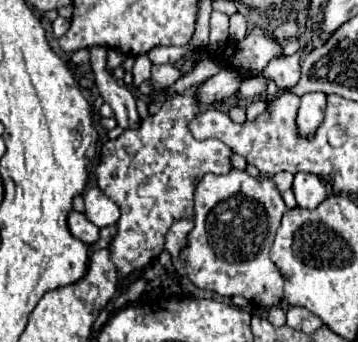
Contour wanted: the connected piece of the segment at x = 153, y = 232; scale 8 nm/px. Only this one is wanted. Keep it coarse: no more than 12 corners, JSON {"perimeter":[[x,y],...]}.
{"perimeter":[[193,94],[101,146],[95,178],[121,210],[109,244],[127,276],[193,218],[233,150],[195,140]]}

